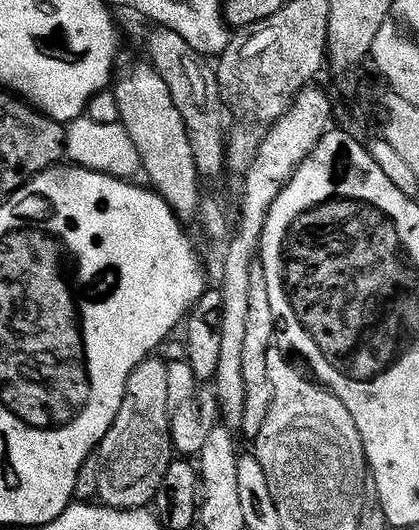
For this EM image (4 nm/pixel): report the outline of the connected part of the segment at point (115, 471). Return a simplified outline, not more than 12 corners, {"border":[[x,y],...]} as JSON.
{"border":[[168,361],[130,375],[100,442],[110,509],[143,509],[174,459]]}

